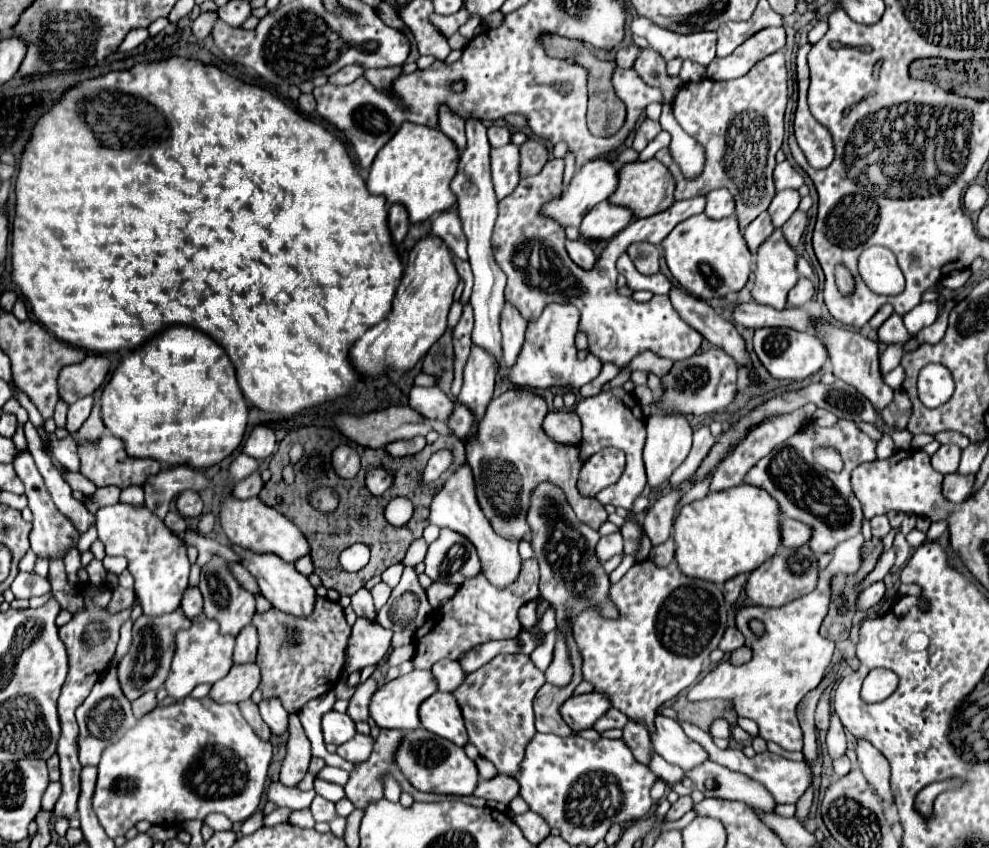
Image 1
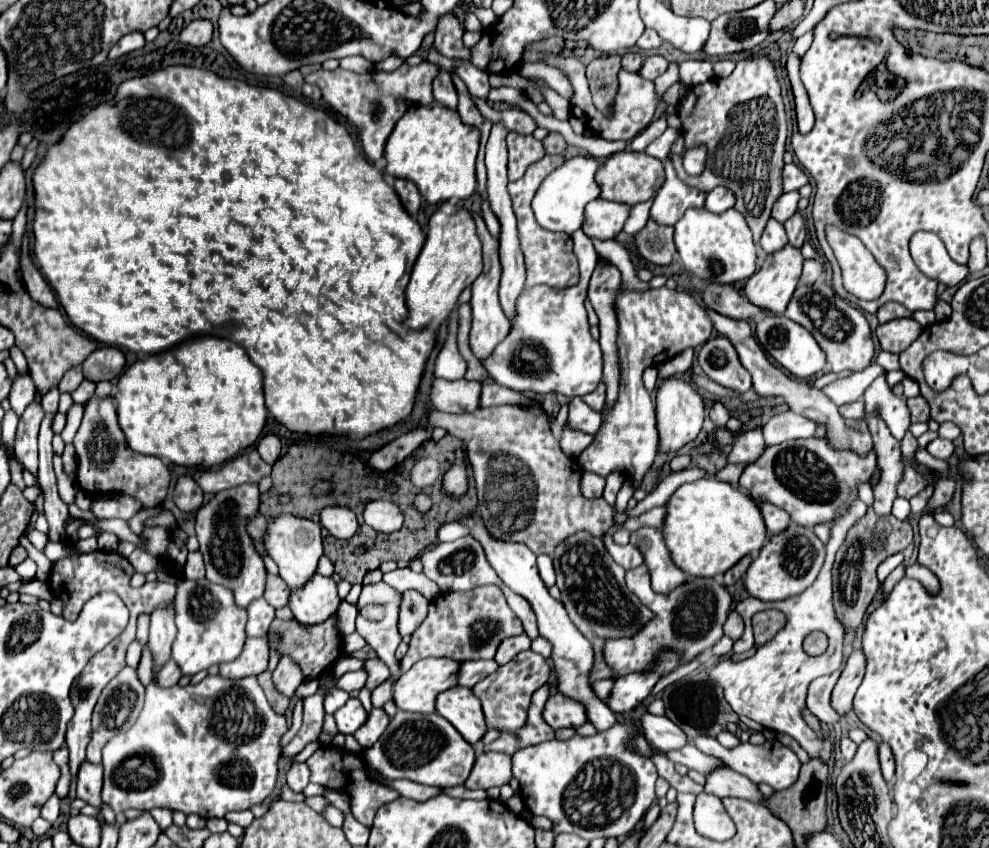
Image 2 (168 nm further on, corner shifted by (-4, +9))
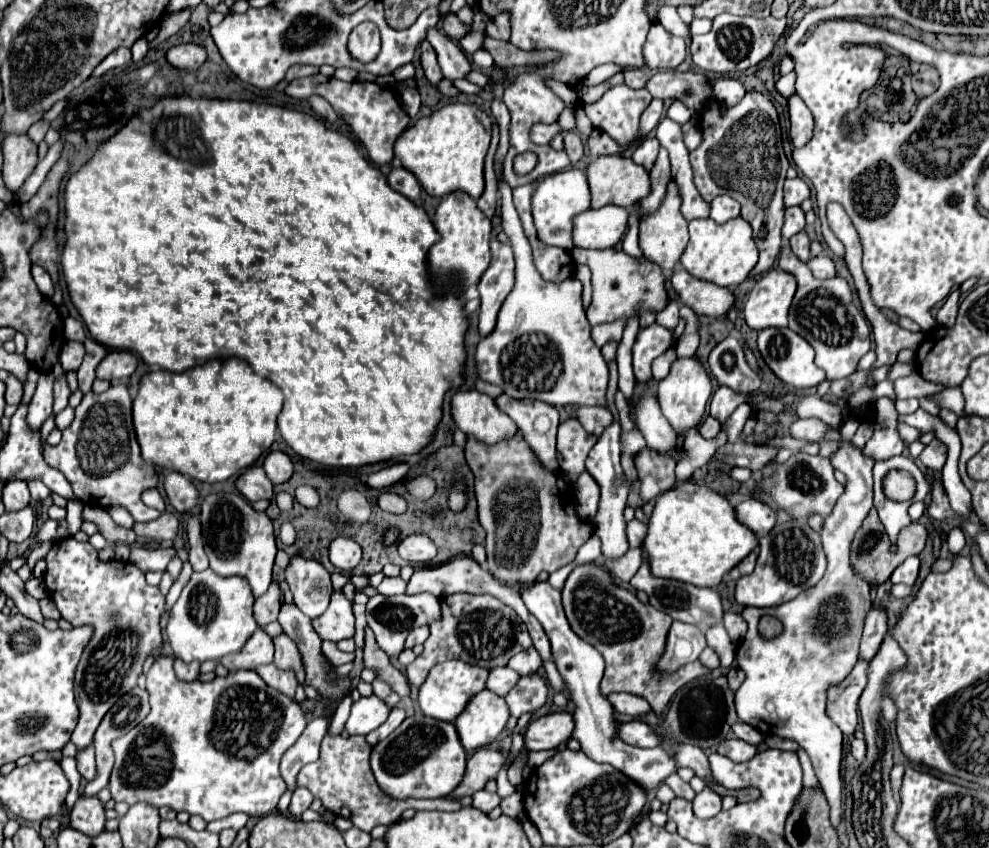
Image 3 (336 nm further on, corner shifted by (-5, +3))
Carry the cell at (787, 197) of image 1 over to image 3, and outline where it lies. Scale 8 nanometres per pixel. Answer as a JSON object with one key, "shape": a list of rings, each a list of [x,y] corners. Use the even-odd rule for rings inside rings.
{"shape":[[[799,206],[785,210],[785,226],[783,226],[783,238],[789,240],[793,234],[801,232],[805,228],[805,212]]]}

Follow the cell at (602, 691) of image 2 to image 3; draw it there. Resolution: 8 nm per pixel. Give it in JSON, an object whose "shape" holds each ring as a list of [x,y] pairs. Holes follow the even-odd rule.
{"shape":[[[611,694],[607,696],[607,700],[611,702],[611,706],[615,708],[615,712],[619,714],[629,714],[629,716],[643,716],[647,712],[651,712],[651,704],[641,698],[641,696],[635,696],[635,694]]]}

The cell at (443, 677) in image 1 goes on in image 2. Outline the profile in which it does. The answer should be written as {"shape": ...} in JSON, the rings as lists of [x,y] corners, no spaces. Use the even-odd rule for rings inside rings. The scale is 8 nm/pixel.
{"shape":[[[464,660],[460,662],[460,672],[458,672],[458,684],[472,688],[478,680],[486,678],[498,668],[492,660]]]}

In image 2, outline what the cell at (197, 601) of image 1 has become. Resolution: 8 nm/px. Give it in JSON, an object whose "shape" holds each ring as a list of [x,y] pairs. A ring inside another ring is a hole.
{"shape":[[[190,552],[186,566],[184,566],[184,578],[188,580],[200,580],[204,578],[204,562],[200,552]]]}

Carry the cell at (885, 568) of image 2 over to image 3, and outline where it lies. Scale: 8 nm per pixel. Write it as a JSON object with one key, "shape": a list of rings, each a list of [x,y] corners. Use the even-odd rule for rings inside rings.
{"shape":[[[909,556],[901,566],[895,568],[895,572],[891,574],[891,582],[893,584],[907,584],[913,586],[917,576],[919,576],[919,566],[921,566],[921,558],[919,556]]]}

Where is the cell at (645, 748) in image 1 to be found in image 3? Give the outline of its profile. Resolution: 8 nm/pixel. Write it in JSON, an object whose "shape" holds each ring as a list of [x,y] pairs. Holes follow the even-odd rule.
{"shape":[[[671,774],[671,776],[665,780],[665,784],[671,786],[671,790],[675,792],[675,796],[681,796],[681,798],[685,798],[685,800],[691,800],[691,798],[695,796],[693,788],[691,788],[687,782],[683,782],[677,774]]]}

